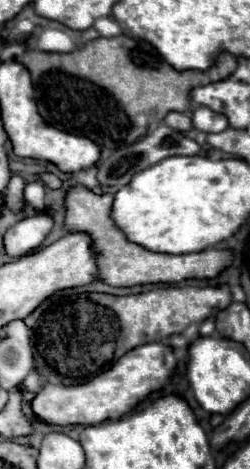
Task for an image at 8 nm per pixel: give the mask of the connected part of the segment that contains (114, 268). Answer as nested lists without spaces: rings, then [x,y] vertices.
[[[77,184],[69,186],[65,194],[65,228],[67,232],[85,232],[93,242],[93,254],[99,266],[99,280],[109,286],[137,286],[137,284],[175,284],[187,278],[215,278],[225,266],[231,264],[233,254],[221,248],[207,248],[193,254],[173,256],[173,254],[155,254],[139,244],[129,244],[123,232],[109,220],[113,196],[95,194],[87,186]]]

